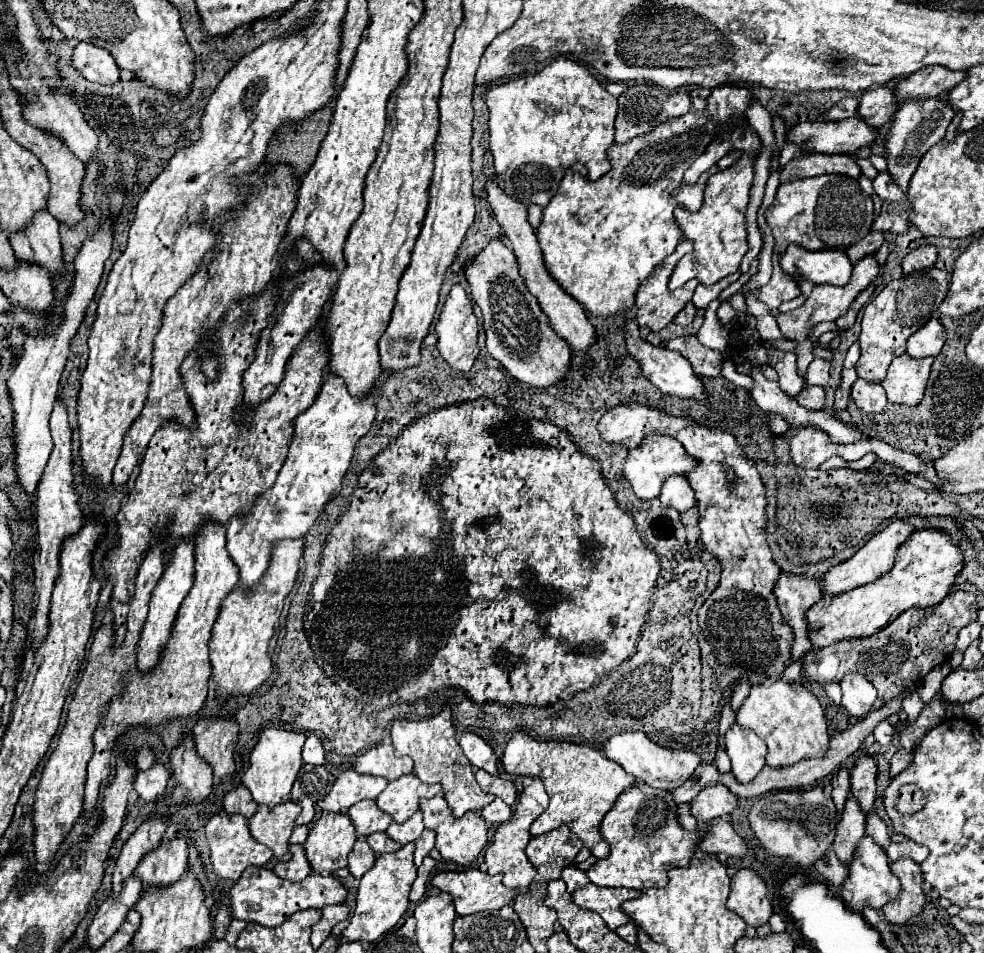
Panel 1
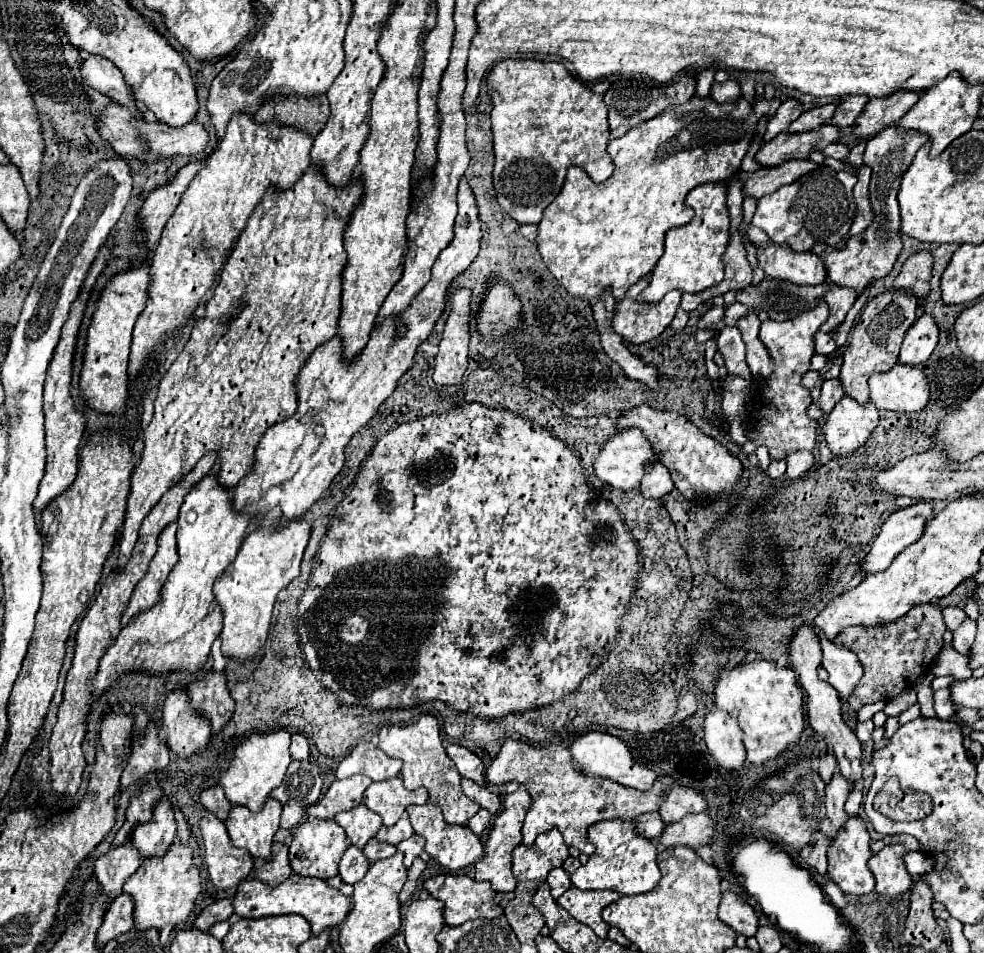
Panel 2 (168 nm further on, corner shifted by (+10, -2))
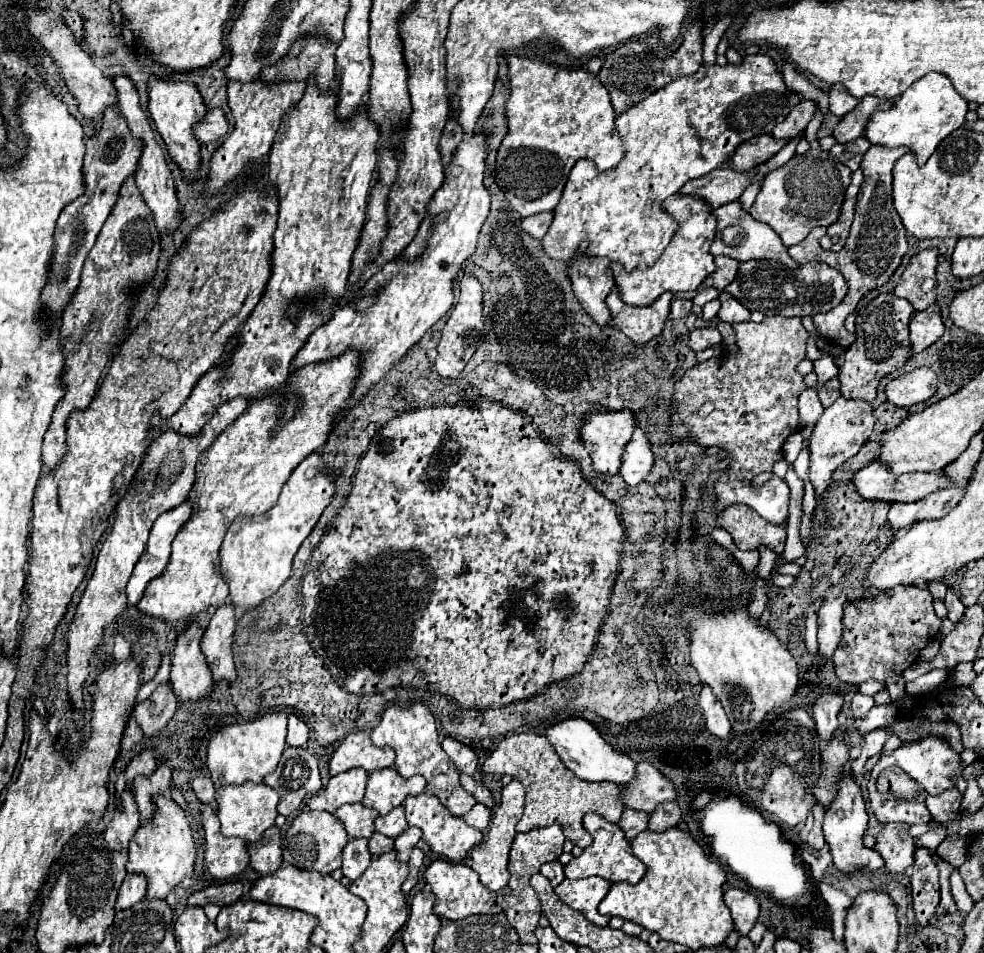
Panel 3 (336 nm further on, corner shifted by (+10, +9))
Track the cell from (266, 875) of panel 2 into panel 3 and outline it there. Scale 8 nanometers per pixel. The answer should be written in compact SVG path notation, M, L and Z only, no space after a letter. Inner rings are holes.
M276 826L268 828L262 838L254 844L248 844L248 854L250 854L250 866L266 876L266 874L272 874L280 868L280 862L282 862L282 846L280 846L280 830Z

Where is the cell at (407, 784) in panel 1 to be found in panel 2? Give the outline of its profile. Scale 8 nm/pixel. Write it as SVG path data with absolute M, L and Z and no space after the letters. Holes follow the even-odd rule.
M392 777L382 783L372 783L364 791L364 805L370 811L378 813L386 827L394 825L402 817L408 805L412 803L422 805L426 801L428 801L428 793L424 787L416 791L408 791L400 777Z

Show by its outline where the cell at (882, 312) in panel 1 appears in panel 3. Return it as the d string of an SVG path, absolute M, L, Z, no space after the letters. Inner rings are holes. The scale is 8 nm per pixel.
M878 294L860 308L856 316L856 342L846 350L844 364L838 374L842 384L840 392L844 398L874 402L880 380L908 362L912 354L912 344L908 338L908 322L912 312L912 304L894 294Z

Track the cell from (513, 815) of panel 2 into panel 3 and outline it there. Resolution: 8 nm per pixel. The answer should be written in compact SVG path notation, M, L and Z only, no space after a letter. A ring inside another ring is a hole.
M514 778L508 786L504 786L502 790L502 802L486 830L486 836L482 840L482 844L474 846L474 850L470 852L470 868L474 872L478 872L480 876L480 882L496 892L496 890L502 890L508 880L510 880L510 872L508 872L508 852L510 852L510 846L512 846L512 840L516 836L516 824L518 820L522 818L522 810L524 810L524 786Z

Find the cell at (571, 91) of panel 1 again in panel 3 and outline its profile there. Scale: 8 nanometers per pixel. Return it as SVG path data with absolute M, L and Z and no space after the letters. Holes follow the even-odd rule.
M510 56L508 66L510 66L510 100L506 104L508 134L498 150L496 182L504 190L510 206L520 216L532 216L556 208L560 194L566 186L568 174L580 158L594 160L598 170L610 170L622 160L624 144L614 128L616 114L610 96L604 90L602 82L598 82L598 78L592 72L584 68L554 66L554 62L547 59L534 59L528 56Z

